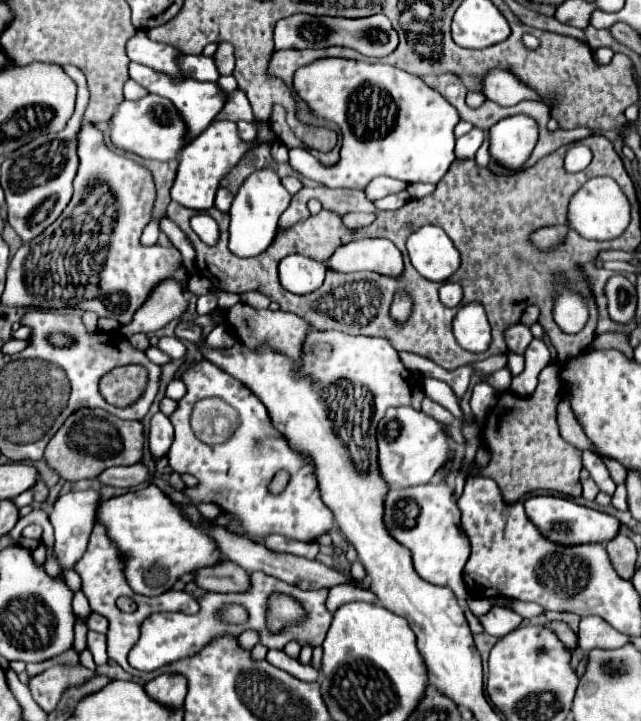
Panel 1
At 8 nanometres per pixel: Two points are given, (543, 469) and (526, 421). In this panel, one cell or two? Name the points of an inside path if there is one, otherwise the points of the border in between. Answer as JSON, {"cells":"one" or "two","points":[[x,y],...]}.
{"cells":"one","points":[[533,473],[524,449],[515,416]]}

